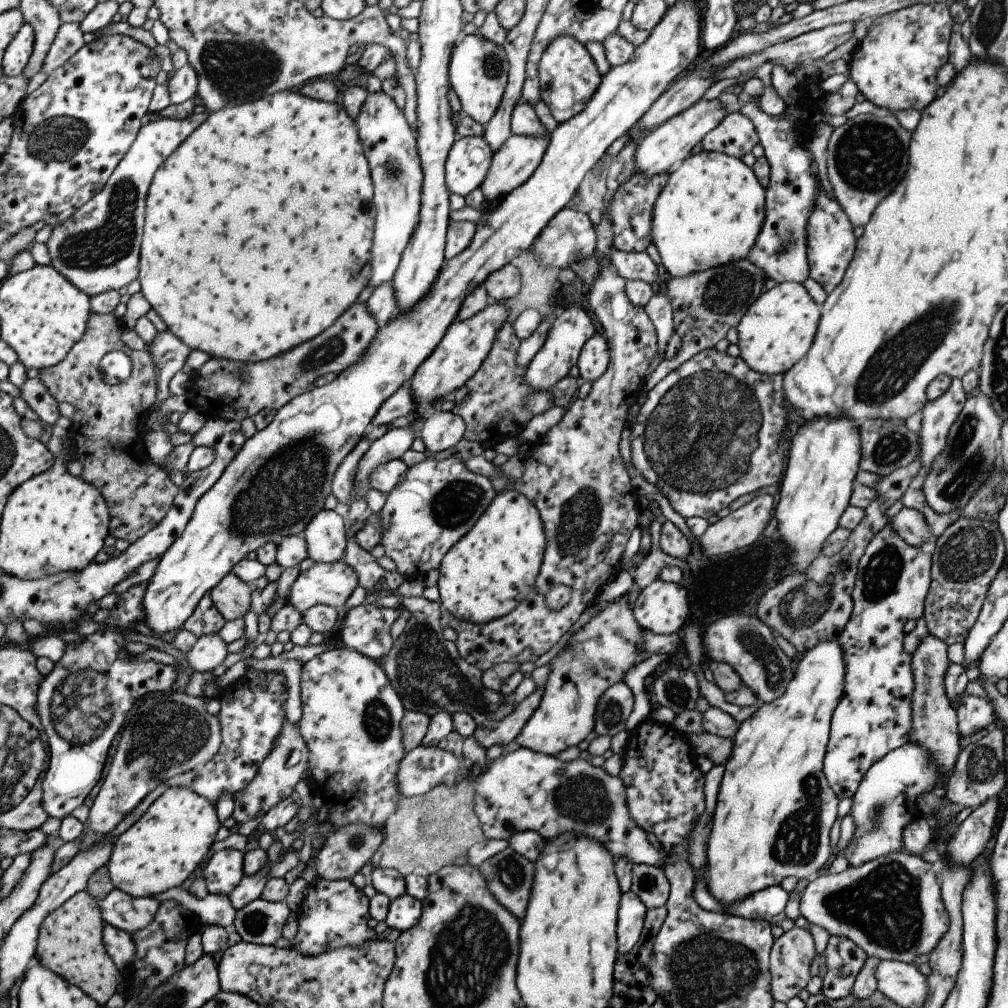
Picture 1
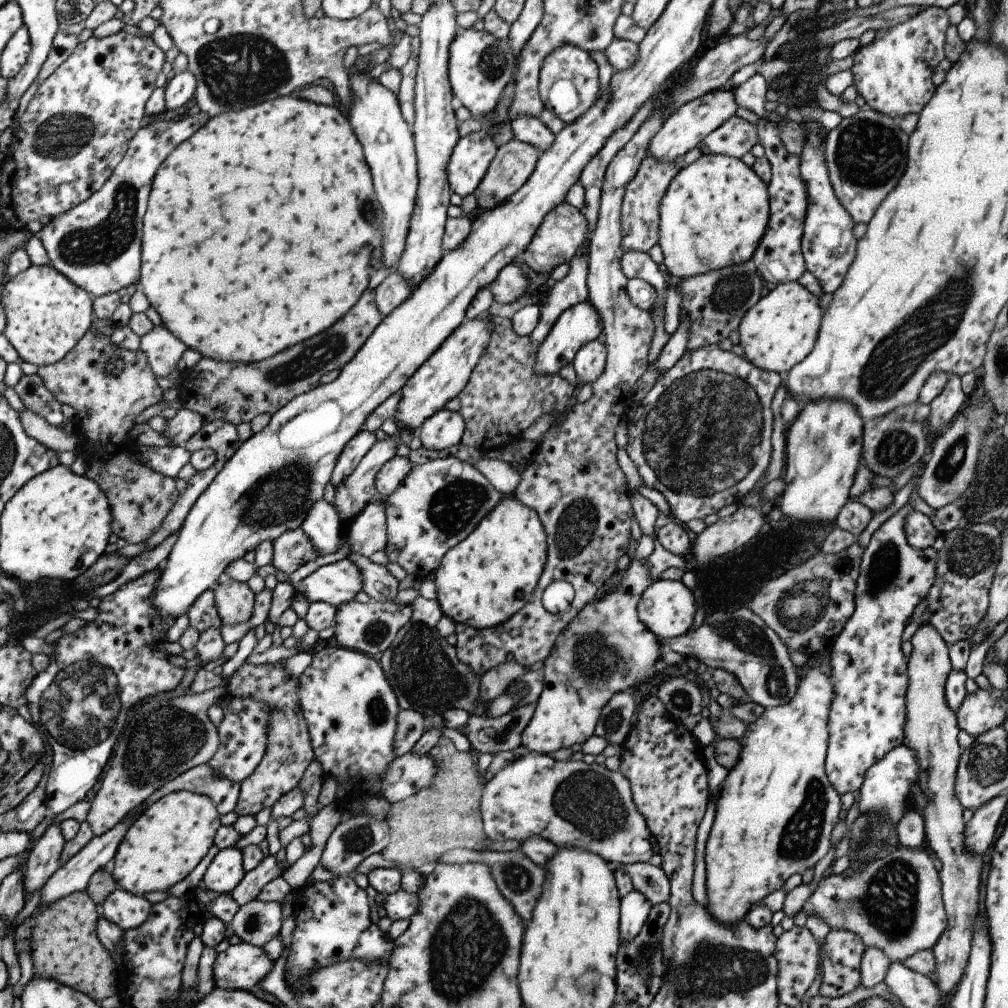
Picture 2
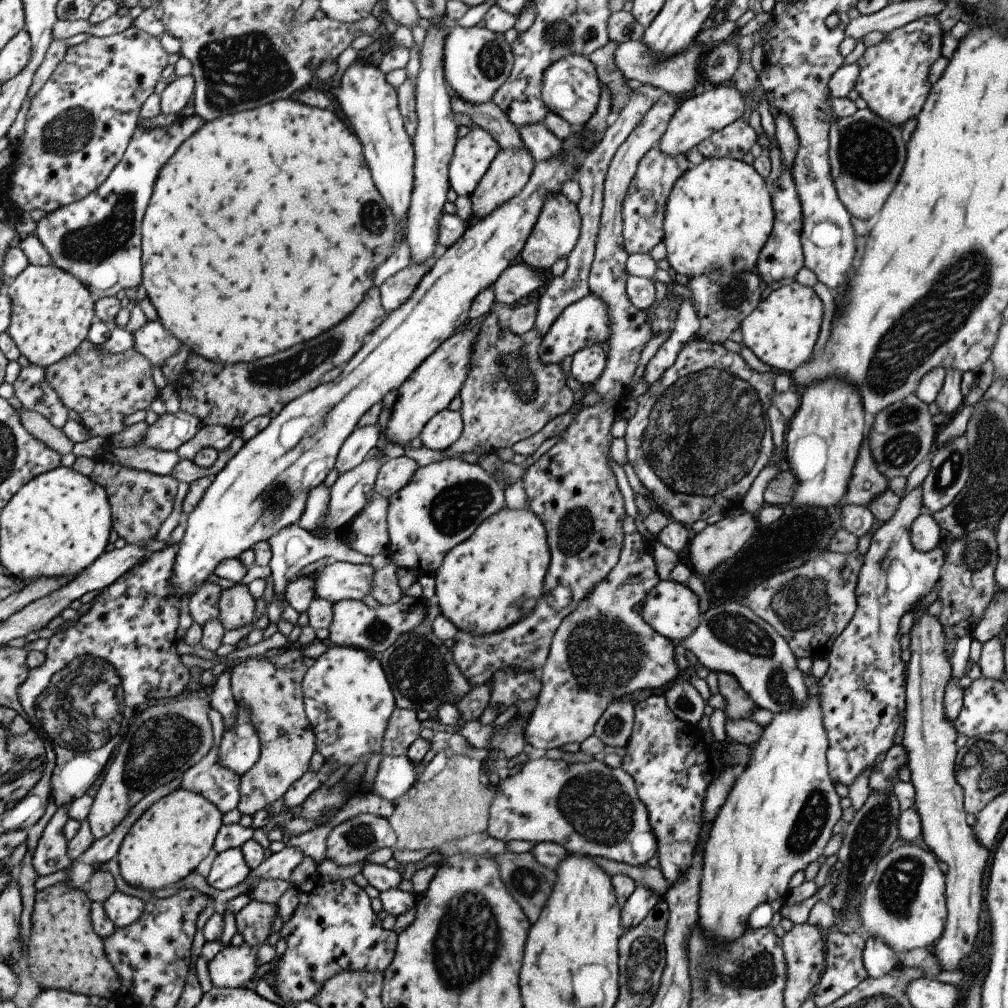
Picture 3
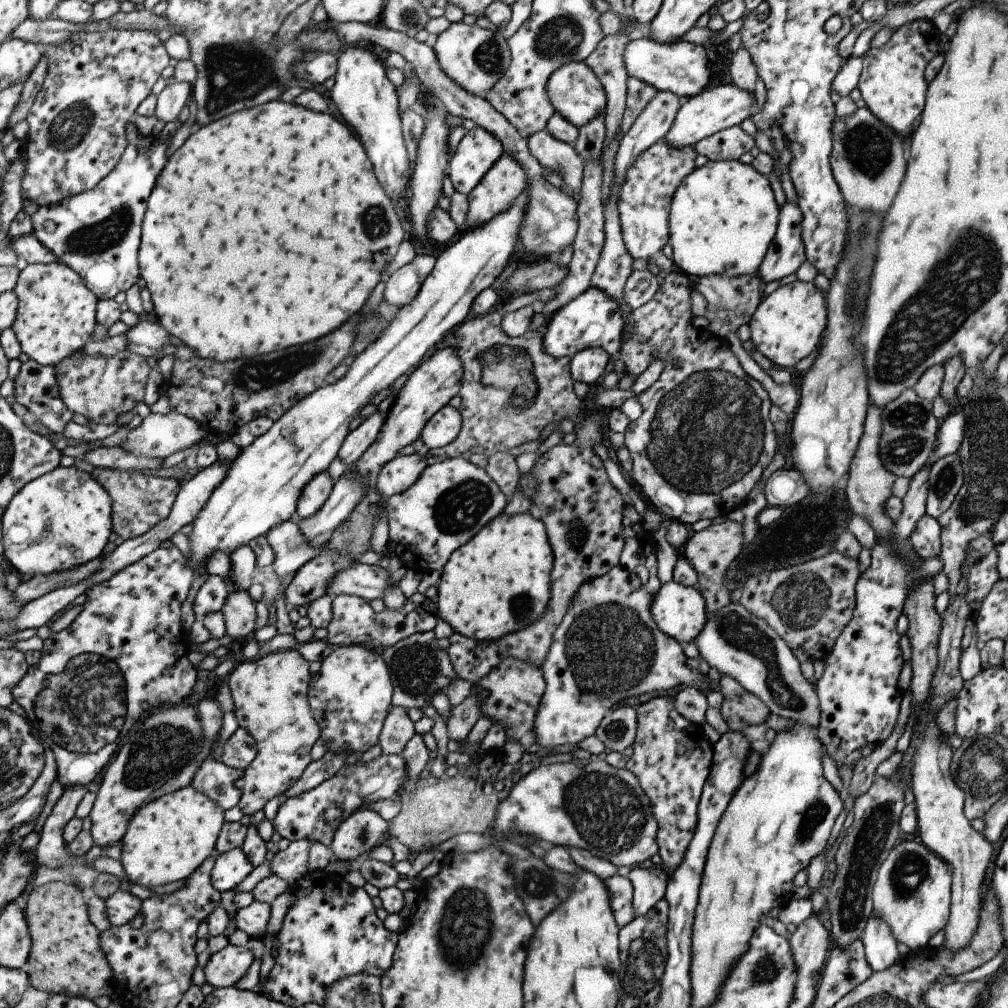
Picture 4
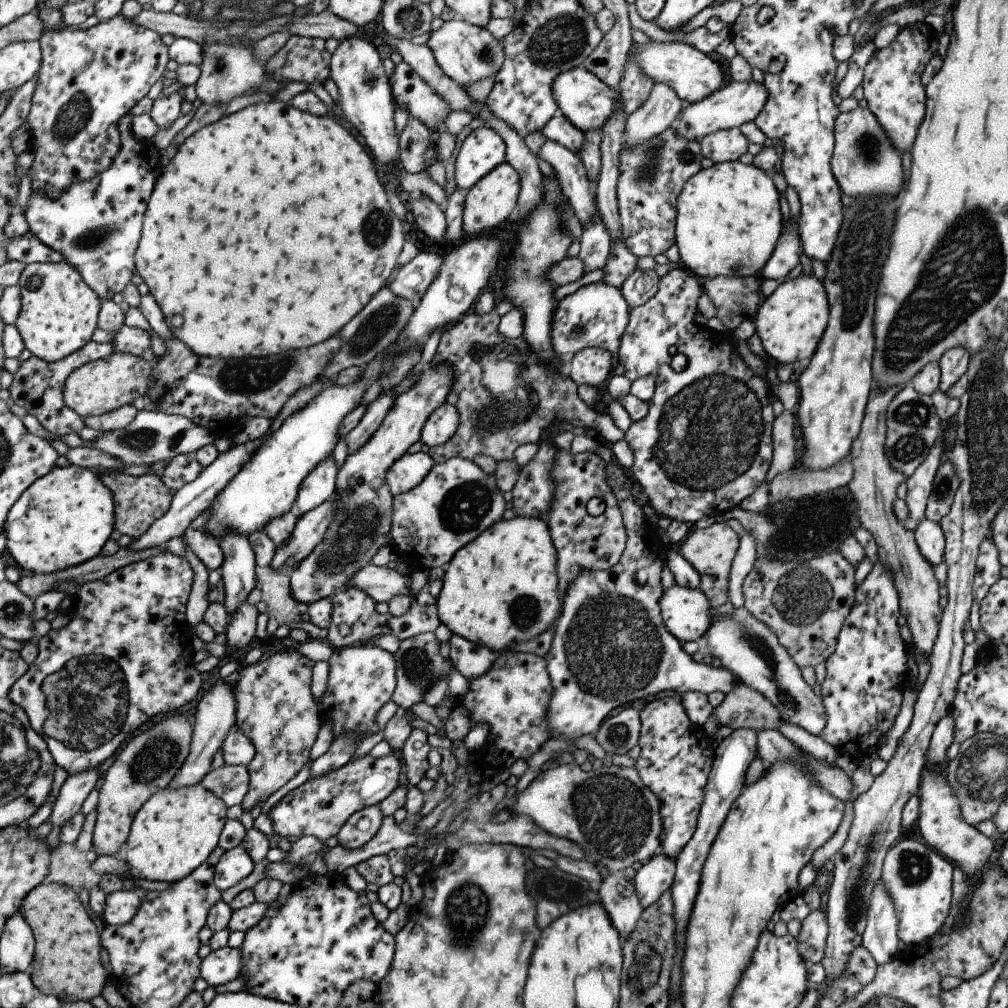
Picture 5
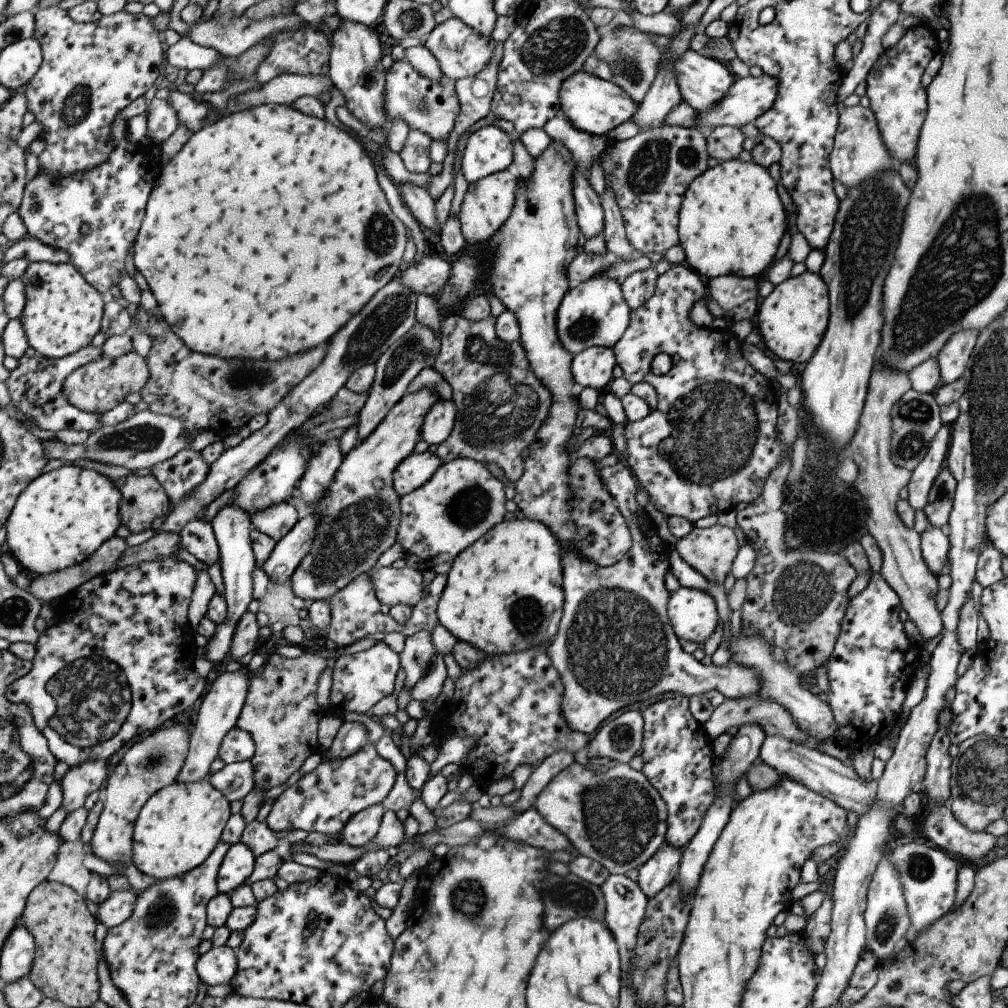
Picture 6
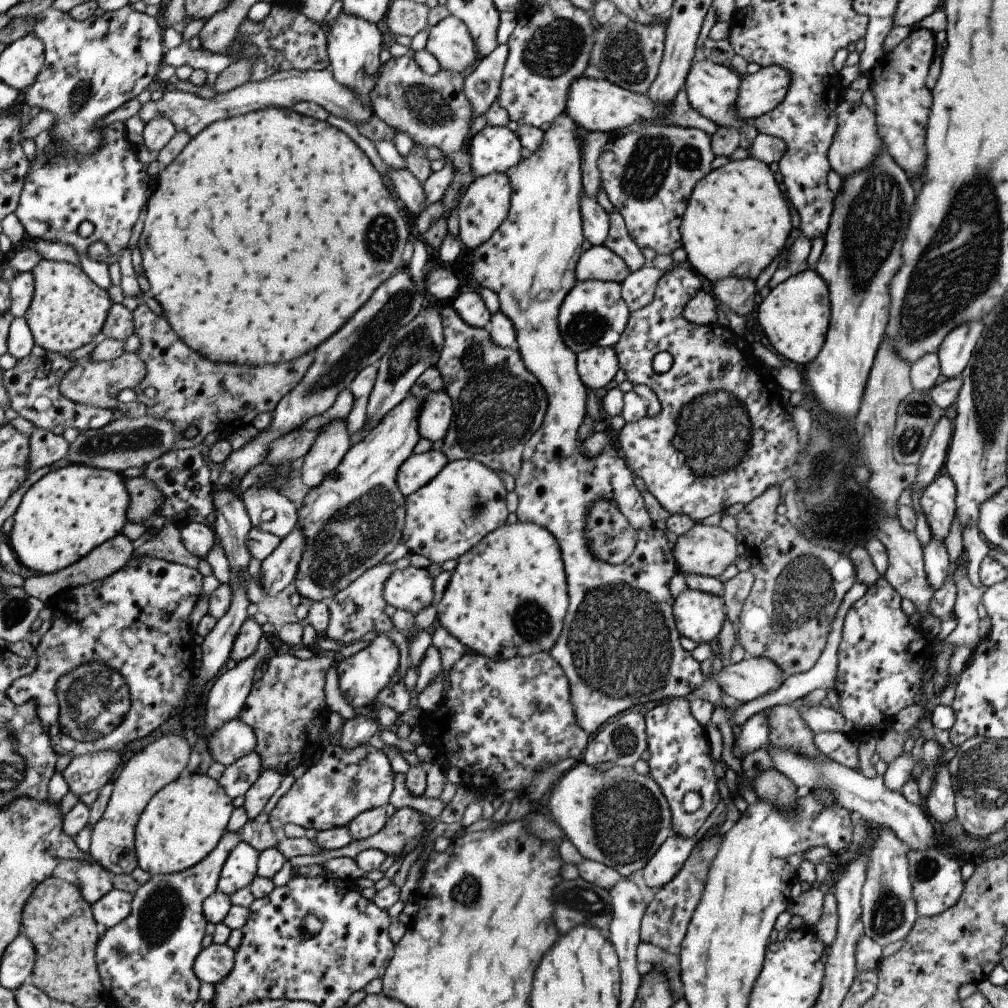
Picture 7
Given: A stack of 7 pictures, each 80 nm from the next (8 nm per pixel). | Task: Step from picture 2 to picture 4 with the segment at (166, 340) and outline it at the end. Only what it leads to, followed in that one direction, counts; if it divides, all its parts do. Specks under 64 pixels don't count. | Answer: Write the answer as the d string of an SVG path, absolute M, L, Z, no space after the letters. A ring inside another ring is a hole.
M141 319L124 332L125 350L142 357L152 356L158 359L155 355L157 348L169 344L165 340L165 333L166 330L157 321L153 323Z

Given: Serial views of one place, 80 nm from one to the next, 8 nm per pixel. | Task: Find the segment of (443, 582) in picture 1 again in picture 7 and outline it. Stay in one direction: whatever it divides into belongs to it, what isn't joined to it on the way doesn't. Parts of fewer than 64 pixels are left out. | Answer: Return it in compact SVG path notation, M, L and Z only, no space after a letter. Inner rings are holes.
M520 521L501 524L456 560L457 566L436 606L435 624L445 628L467 651L494 661L548 652L553 647L561 633L568 600L560 549L545 528Z

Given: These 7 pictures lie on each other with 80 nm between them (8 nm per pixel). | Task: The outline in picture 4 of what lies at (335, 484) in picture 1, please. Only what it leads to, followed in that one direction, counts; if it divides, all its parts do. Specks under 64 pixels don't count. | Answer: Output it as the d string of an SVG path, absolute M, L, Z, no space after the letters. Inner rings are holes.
M375 409L373 413L364 418L359 426L344 436L344 441L338 450L338 457L345 466L355 462L367 450L367 447L375 440L383 421L384 417L381 416L378 409Z

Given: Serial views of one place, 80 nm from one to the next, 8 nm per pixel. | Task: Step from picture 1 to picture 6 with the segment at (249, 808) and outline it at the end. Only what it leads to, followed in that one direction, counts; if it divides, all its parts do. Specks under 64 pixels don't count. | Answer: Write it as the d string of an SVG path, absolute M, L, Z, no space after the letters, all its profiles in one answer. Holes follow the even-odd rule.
M270 653L269 660L267 660L267 662L265 661L263 665L255 671L255 674L249 674L247 692L245 692L245 700L243 700L243 707L241 708L239 717L237 718L236 726L243 730L243 732L247 732L249 736L251 736L251 740L253 740L254 754L249 762L251 762L251 768L253 768L253 788L255 788L255 790L263 790L265 793L271 788L283 785L291 774L299 770L303 764L303 761L309 755L314 753L315 746L317 745L318 723L324 714L322 709L317 706L317 702L315 702L315 690L317 678L319 678L319 674L321 674L321 670L326 667L326 664L327 662L325 662L325 658L322 658L315 653L302 653L297 658L283 658L283 656L278 656Z

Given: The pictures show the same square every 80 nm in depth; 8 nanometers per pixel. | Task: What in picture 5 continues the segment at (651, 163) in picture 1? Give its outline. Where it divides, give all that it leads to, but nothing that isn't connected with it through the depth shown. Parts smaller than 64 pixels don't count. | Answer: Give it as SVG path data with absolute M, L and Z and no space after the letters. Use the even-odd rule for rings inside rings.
M749 80L748 82L729 82L726 86L721 86L713 94L705 96L699 102L685 104L680 109L676 120L673 123L673 130L677 136L683 136L685 140L695 140L700 142L705 136L718 132L719 130L738 128L741 124L752 122L759 112L762 112L763 104L767 100L767 90L763 84L758 84Z

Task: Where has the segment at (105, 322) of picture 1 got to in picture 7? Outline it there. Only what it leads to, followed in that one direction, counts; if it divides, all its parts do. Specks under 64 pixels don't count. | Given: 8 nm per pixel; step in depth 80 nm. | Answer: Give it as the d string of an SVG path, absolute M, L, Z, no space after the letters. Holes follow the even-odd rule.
M123 353L114 360L103 360L102 362L85 358L77 362L75 368L71 368L65 374L60 390L63 396L77 404L113 411L119 404L117 393L123 389L133 390L145 375L146 365L136 353ZM123 478L130 496L130 505L127 508L127 518L133 524L142 524L143 521L153 517L153 512L160 512L163 496L155 482L143 478Z

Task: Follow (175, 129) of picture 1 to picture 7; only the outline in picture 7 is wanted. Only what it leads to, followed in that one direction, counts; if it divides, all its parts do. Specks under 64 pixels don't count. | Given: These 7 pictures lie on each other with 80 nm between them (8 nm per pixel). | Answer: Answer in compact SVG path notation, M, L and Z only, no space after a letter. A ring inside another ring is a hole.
M116 121L101 129L101 146L93 156L67 156L63 160L53 160L41 166L41 168L32 168L25 178L23 194L16 216L25 226L29 239L42 239L47 242L63 242L75 248L75 252L79 252L79 265L83 268L83 272L87 274L95 282L98 288L107 290L109 288L109 274L107 274L107 258L102 261L95 261L87 254L87 248L94 242L102 242L107 247L109 257L113 254L119 254L125 246L127 240L131 236L131 228L137 222L137 214L143 206L143 198L149 193L149 189L155 184L156 176L147 174L147 164L137 160L138 148L133 148L125 139L124 122ZM83 222L90 222L94 225L94 233L83 238L79 234L79 226Z

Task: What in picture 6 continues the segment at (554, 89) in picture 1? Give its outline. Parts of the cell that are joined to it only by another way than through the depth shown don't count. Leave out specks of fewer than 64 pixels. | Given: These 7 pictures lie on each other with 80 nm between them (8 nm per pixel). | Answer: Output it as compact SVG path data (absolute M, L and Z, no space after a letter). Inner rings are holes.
M582 71L567 76L567 79L559 84L558 96L561 116L574 128L596 136L606 136L609 130L622 122L631 121L631 114L635 114L638 106L616 85Z

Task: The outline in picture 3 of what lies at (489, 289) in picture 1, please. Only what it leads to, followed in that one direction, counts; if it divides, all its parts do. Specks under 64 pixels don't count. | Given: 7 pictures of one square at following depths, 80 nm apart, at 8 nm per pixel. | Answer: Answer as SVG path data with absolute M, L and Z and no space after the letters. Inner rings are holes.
M525 264L511 265L494 280L491 284L491 290L494 294L494 299L497 303L506 306L514 307L517 303L522 301L523 296L529 296L532 290L535 290L539 285L541 285L542 273L544 275L547 273L539 269L532 269L530 266Z

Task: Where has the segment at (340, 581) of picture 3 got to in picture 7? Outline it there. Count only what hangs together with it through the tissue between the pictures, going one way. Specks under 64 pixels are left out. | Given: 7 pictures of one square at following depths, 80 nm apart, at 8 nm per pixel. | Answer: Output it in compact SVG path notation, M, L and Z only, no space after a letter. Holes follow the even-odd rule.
M411 565L403 568L403 570L394 569L389 578L383 584L381 596L387 605L411 612L415 615L419 610L423 610L425 606L429 606L433 602L433 579L429 575L427 569L415 568Z

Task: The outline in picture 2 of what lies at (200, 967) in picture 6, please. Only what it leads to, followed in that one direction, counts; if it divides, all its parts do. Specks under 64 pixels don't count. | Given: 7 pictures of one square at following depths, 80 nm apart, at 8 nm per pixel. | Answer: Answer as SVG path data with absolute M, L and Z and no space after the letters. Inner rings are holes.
M241 941L236 945L229 945L225 950L216 953L212 964L212 979L214 986L223 990L249 991L272 968L274 962L269 960L261 947L256 947Z

